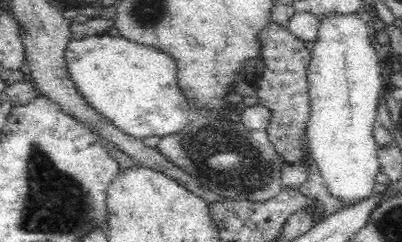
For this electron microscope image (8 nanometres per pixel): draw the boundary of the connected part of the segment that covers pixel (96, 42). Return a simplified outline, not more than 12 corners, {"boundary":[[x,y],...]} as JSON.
{"boundary":[[104,32],[72,39],[69,77],[129,136],[194,117],[176,61]]}

